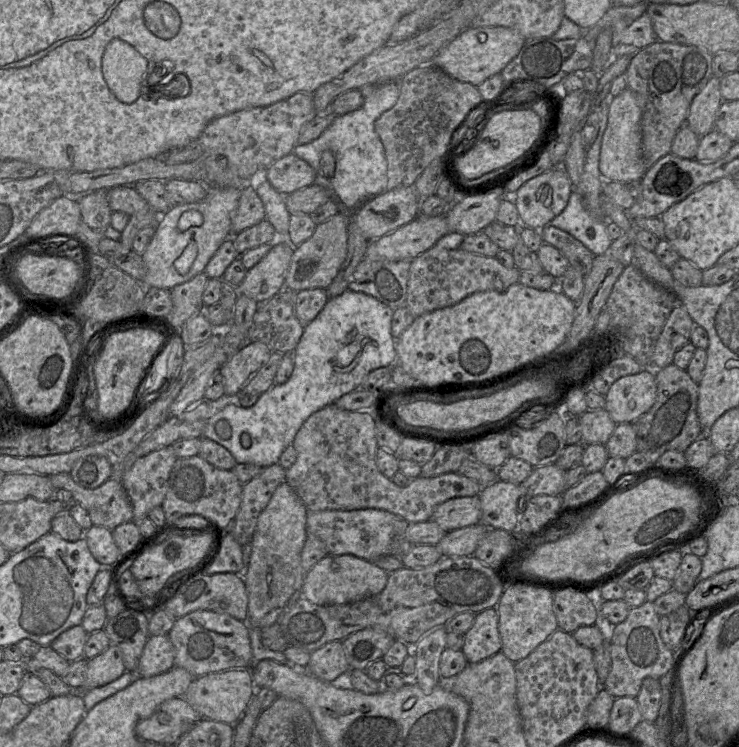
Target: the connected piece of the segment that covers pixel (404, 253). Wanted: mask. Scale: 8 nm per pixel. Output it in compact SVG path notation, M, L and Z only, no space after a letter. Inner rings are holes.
M446 215L417 216L394 231L370 241L364 258L369 260L413 260L450 232Z

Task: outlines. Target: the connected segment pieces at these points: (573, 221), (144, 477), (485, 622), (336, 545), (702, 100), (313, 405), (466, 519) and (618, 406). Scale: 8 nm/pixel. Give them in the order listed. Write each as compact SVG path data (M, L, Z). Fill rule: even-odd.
M611 97L603 99L598 106L599 131L592 145L587 149L583 173L577 186L573 188L568 204L564 211L551 221L551 225L557 227L580 241L595 256L603 255L610 247L612 241L607 233L607 222L600 205L600 194L603 182L599 170L600 151L602 139L608 123L608 112Z
M164 447L138 458L122 475L121 483L132 504L133 520L148 517L154 507L161 506L176 460L172 447Z
M494 608L475 614L473 625L465 633L461 650L470 664L478 663L501 651L498 614Z
M365 508L349 511L307 510L306 532L307 536L315 536L325 544L328 553L327 555L354 555L367 561L374 561L382 555L391 554L391 544L393 543L393 538L394 536L396 536L396 534L401 536L401 556L412 545L420 545L420 544L411 544L410 542L407 541L405 531L408 525L409 523L401 516L380 509Z
M712 76L694 97L685 124L699 137L705 136L714 129L716 114L722 102L720 78Z
M346 289L342 294L329 298L325 306L318 313L318 315L304 327L303 334L298 342L297 347L293 352L294 369L287 382L283 384L274 384L269 390L262 393L258 401L251 407L244 408L237 404L235 401L230 401L223 409L213 415L205 425L202 437L206 437L214 442L225 447L235 458L238 464L240 463L252 463L262 468L271 466L279 462L282 452L292 445L293 440L301 428L302 424L316 411L323 407L335 403L344 394L347 394L353 390L361 388L361 383L368 373L381 367L392 367L397 360L397 352L395 348L396 339L391 333L391 321L394 310L388 305L382 303L375 297L362 293L355 292Z
M478 495L449 499L436 507L430 520L446 533L480 523L481 504Z
M643 368L637 374L617 379L605 395L605 409L616 423L632 423L654 404L657 395L655 370Z

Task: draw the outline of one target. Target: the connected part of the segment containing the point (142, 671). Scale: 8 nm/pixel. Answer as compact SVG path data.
M168 635L149 636L137 668L137 675L149 678L175 666L175 648Z

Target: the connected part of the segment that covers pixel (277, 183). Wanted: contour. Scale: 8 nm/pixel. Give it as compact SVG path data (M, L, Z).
M290 153L271 164L265 177L275 190L288 195L314 184L316 171L305 160Z

